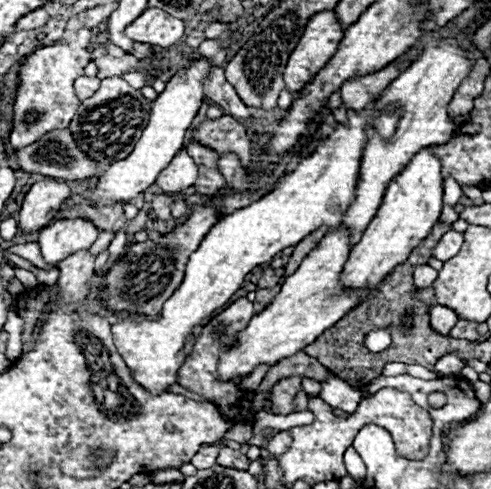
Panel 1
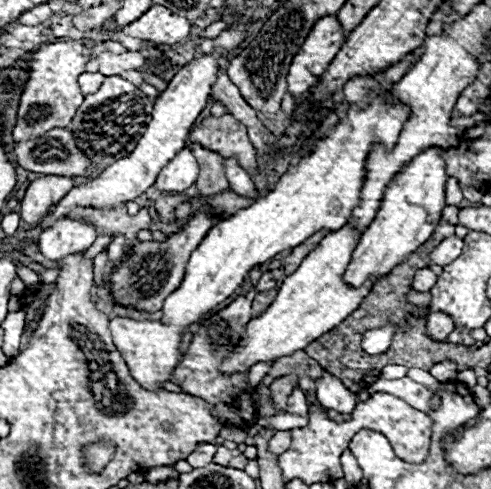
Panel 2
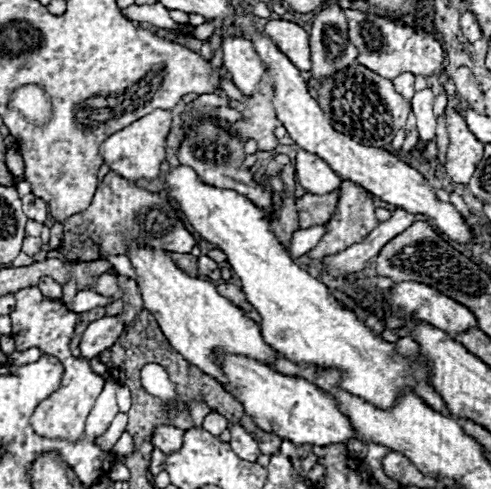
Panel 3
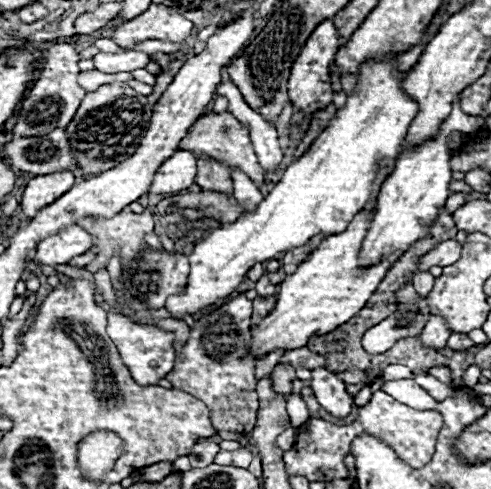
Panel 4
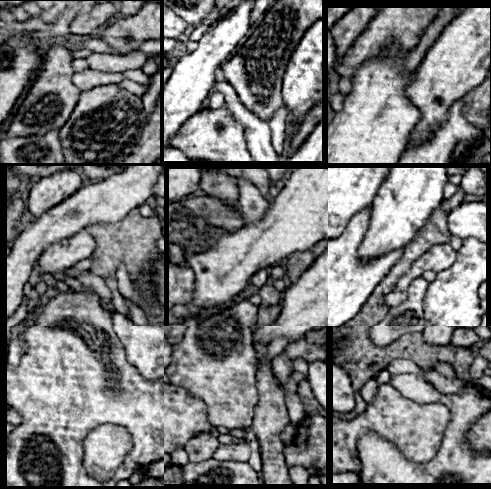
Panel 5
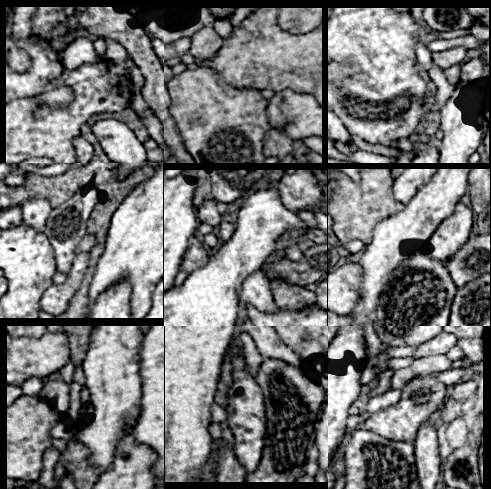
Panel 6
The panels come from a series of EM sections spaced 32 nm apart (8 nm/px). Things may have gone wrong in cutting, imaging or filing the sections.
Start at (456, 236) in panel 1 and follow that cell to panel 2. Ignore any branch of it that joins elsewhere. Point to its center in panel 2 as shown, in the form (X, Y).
(449, 250)

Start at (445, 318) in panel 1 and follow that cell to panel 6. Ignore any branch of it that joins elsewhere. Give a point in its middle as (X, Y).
(35, 212)

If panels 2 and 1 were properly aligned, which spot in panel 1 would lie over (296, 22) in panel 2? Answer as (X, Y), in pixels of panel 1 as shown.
(292, 21)

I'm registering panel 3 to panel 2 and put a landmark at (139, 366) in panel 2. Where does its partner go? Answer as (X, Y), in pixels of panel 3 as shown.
(121, 142)

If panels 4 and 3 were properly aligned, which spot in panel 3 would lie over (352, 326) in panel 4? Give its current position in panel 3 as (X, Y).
(167, 353)

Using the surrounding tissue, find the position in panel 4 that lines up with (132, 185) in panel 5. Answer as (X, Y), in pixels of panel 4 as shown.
(125, 183)

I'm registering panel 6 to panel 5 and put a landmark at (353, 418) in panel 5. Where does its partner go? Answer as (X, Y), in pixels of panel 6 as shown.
(90, 120)

